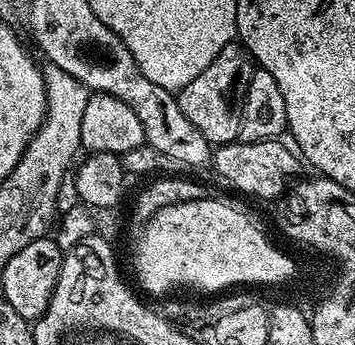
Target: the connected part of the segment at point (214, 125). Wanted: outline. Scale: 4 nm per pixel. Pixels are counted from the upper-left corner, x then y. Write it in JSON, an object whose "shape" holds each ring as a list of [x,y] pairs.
{"shape":[[[228,43],[221,47],[217,59],[193,79],[184,89],[178,90],[177,96],[181,112],[185,114],[185,119],[205,135],[205,139],[213,147],[227,147],[239,141],[239,117],[231,110],[231,88],[235,85],[235,80],[239,77],[239,72],[243,69],[243,57],[245,61],[245,50],[242,44]]]}

